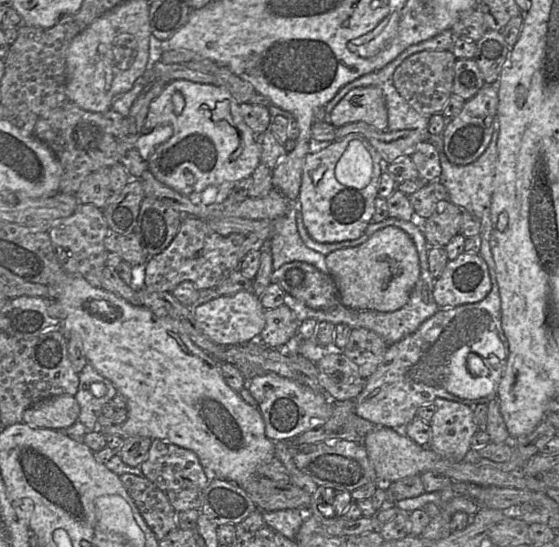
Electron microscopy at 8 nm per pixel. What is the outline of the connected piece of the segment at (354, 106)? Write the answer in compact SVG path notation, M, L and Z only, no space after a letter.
M376 86L351 89L333 108L330 123L336 128L347 123L365 122L379 131L387 130L388 115L382 91Z

